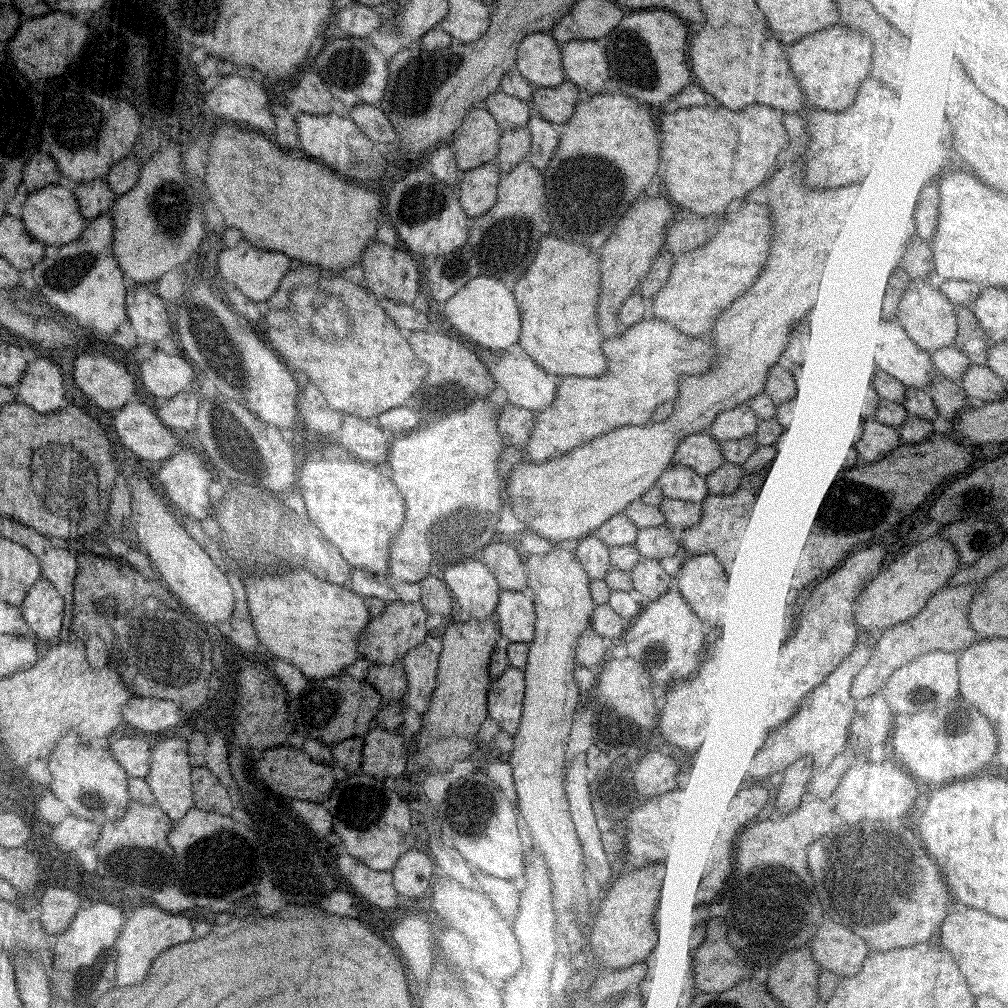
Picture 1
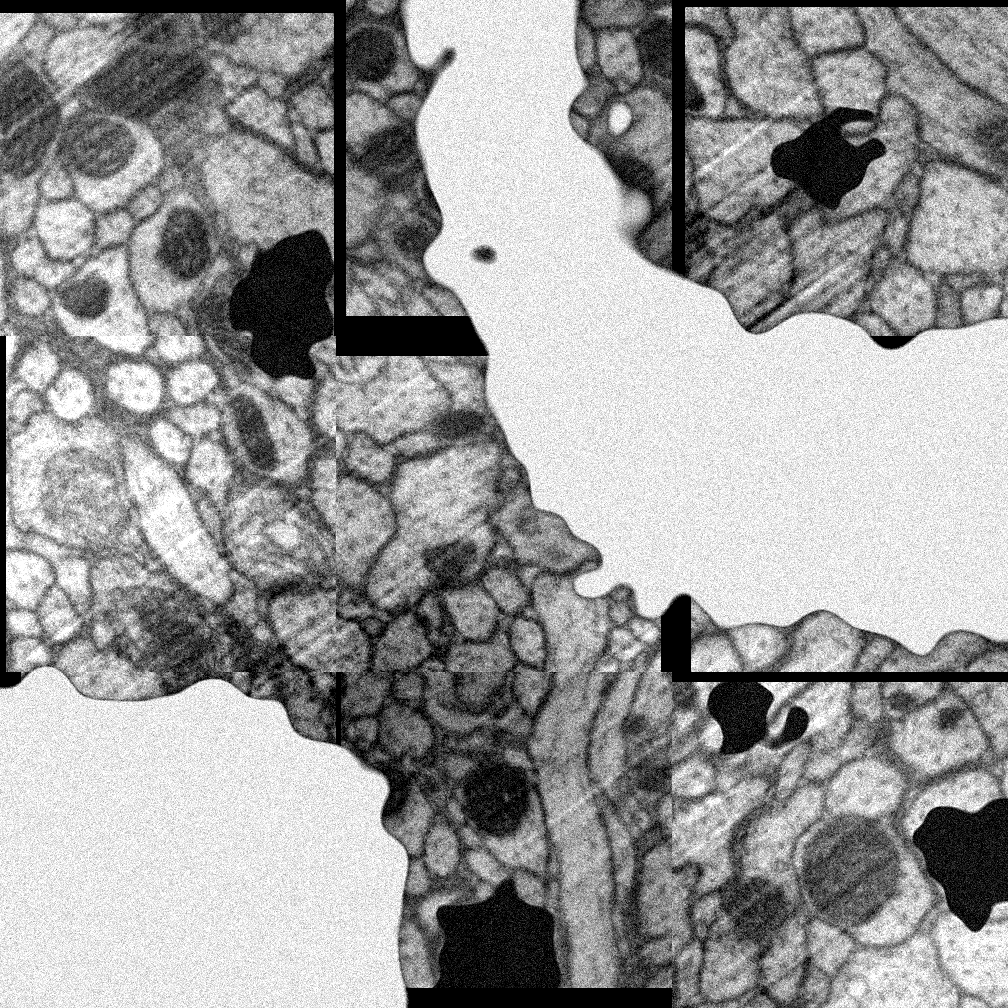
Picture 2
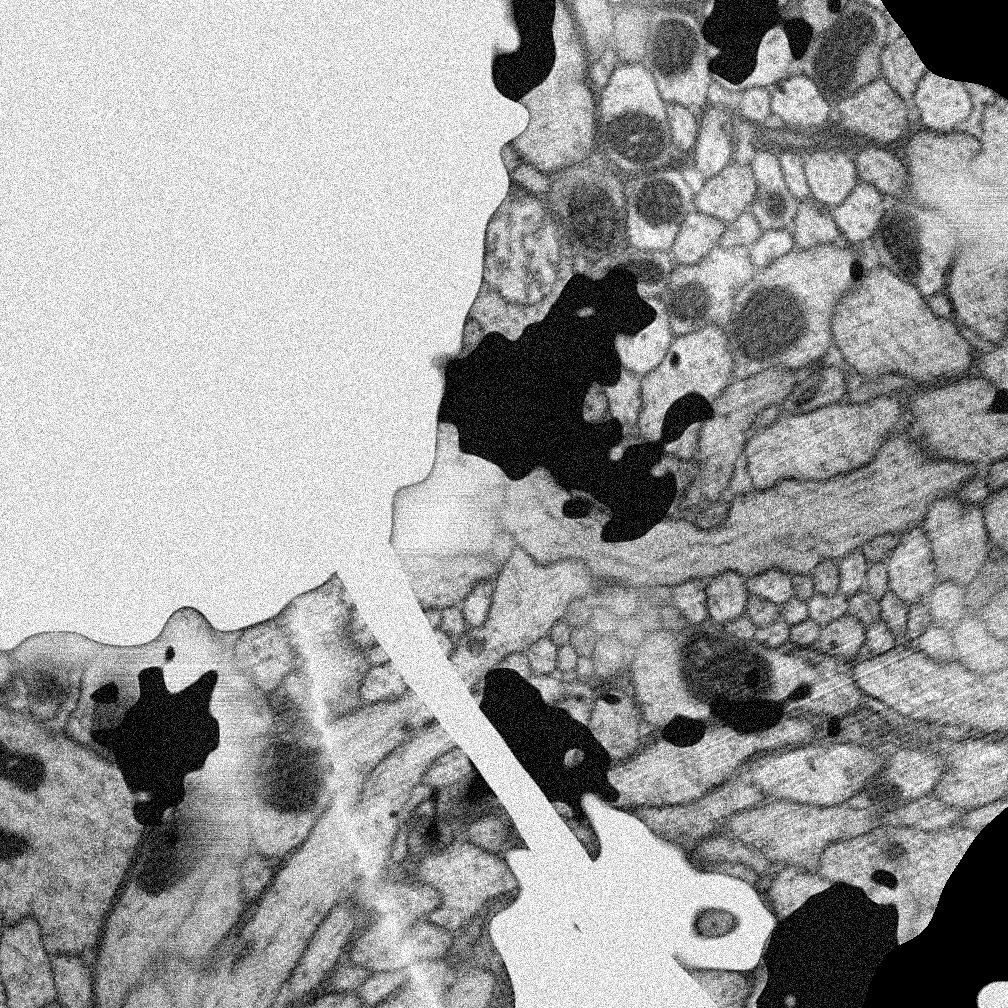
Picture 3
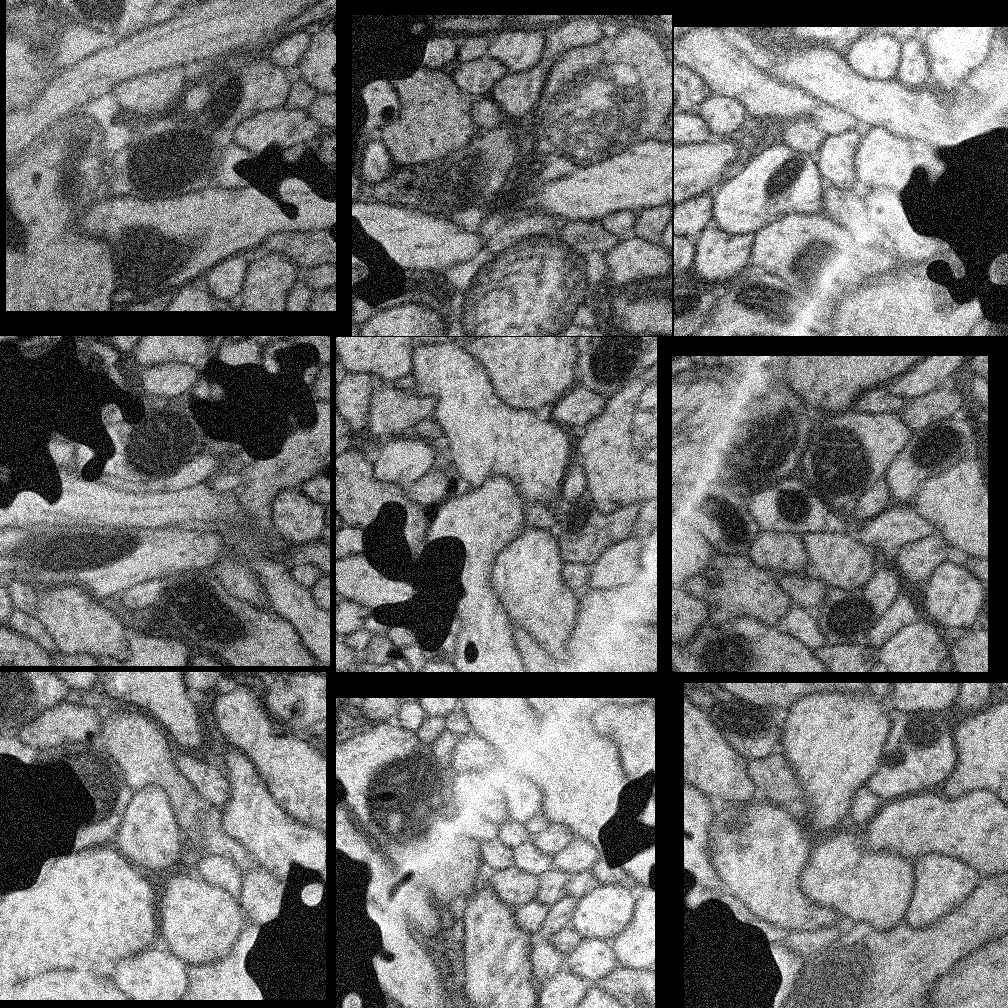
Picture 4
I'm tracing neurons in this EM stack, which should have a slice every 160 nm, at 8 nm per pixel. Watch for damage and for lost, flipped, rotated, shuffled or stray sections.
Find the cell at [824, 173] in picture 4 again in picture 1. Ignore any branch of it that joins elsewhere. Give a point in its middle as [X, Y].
[22, 251]

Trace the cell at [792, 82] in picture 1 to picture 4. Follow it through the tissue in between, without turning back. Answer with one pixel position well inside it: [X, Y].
[986, 834]

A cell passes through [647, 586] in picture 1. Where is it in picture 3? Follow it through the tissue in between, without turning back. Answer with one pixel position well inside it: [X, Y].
[608, 653]

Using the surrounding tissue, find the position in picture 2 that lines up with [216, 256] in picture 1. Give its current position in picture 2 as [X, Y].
[236, 274]

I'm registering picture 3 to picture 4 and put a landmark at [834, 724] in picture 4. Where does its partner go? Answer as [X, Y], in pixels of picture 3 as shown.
[854, 300]

